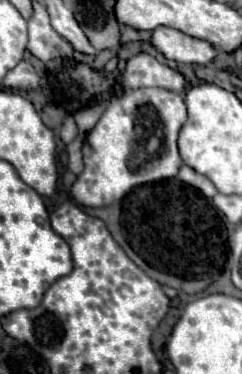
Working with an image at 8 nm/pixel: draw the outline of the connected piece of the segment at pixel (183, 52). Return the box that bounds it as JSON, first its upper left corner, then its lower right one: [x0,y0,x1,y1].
[151,27,215,65]

